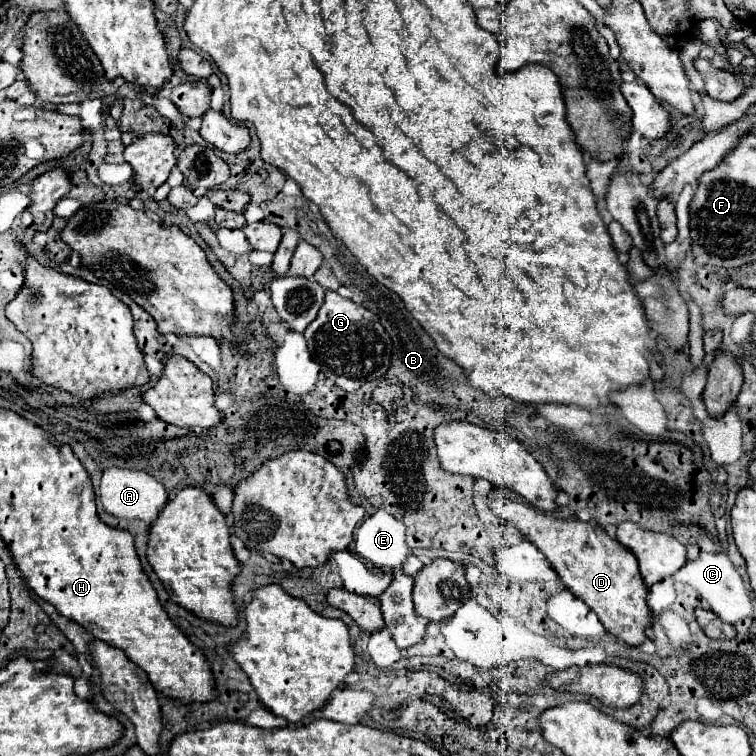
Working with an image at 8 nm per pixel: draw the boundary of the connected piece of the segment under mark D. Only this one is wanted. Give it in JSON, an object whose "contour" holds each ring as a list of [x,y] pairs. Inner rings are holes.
{"contour":[[[495,499],[491,509],[515,525],[521,535],[531,541],[551,563],[563,585],[589,605],[605,625],[609,633],[627,645],[641,645],[645,641],[645,629],[651,623],[649,607],[645,603],[647,585],[643,583],[637,567],[637,559],[621,543],[611,539],[601,527],[593,527],[591,521],[581,519],[555,519],[531,505],[511,499]]]}

